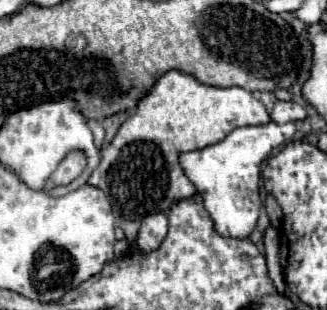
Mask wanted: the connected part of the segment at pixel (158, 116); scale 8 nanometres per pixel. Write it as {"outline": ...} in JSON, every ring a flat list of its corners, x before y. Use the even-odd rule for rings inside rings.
{"outline":[[171,70,157,80,151,92,139,102,135,116,125,120,113,142,103,148,103,164,97,166,87,184,97,186,107,194,117,224,123,228,125,238,133,242,139,224,147,214,169,210,173,202,195,194,195,186,179,166,181,152,217,144,239,126,269,122,269,112,253,92,237,86,207,86,193,74]]}

